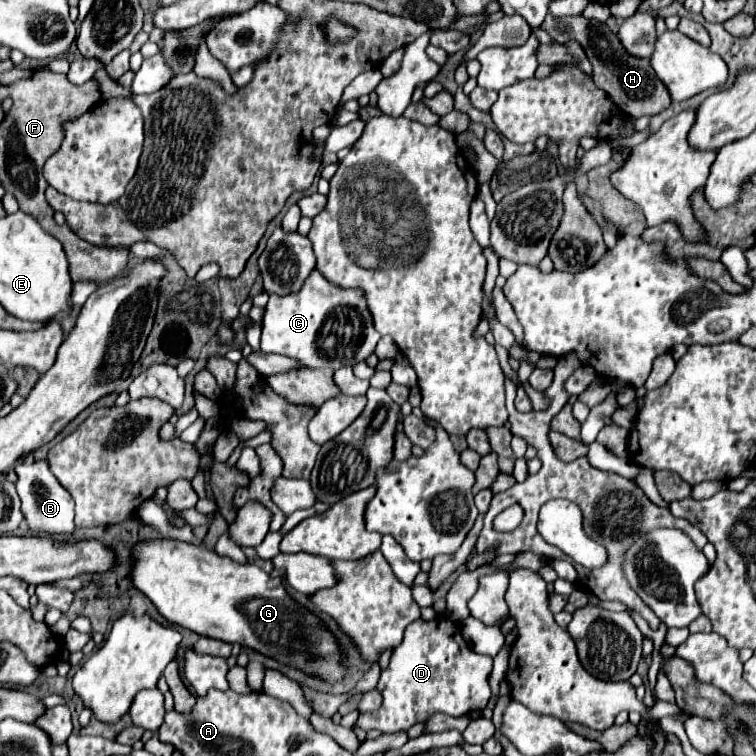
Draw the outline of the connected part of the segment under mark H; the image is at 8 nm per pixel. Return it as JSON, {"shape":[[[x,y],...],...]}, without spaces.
{"shape":[[[548,15],[542,23],[542,29],[558,43],[564,43],[570,39],[580,41],[580,45],[588,53],[588,59],[594,65],[592,77],[594,77],[596,85],[600,85],[600,89],[604,89],[616,101],[616,105],[620,105],[620,109],[624,109],[628,115],[632,115],[632,117],[656,115],[656,113],[664,111],[666,107],[670,107],[672,97],[670,97],[666,85],[654,73],[650,59],[648,57],[640,59],[640,57],[630,55],[624,49],[624,45],[620,43],[618,33],[612,31],[608,27],[608,23],[588,21],[582,15],[580,17],[552,17],[552,15]]]}

